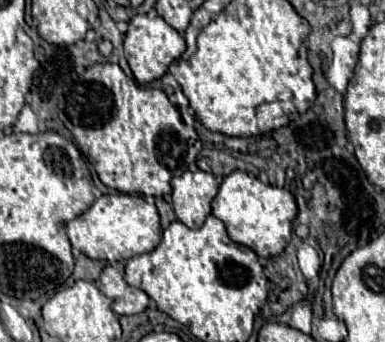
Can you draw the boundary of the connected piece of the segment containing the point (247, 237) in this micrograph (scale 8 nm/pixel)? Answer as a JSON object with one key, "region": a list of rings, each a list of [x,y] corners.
{"region":[[[233,171],[225,177],[217,197],[213,199],[213,215],[225,223],[227,233],[235,243],[253,249],[259,257],[277,257],[291,241],[291,225],[297,217],[297,203],[287,189],[265,185],[253,175]]]}

